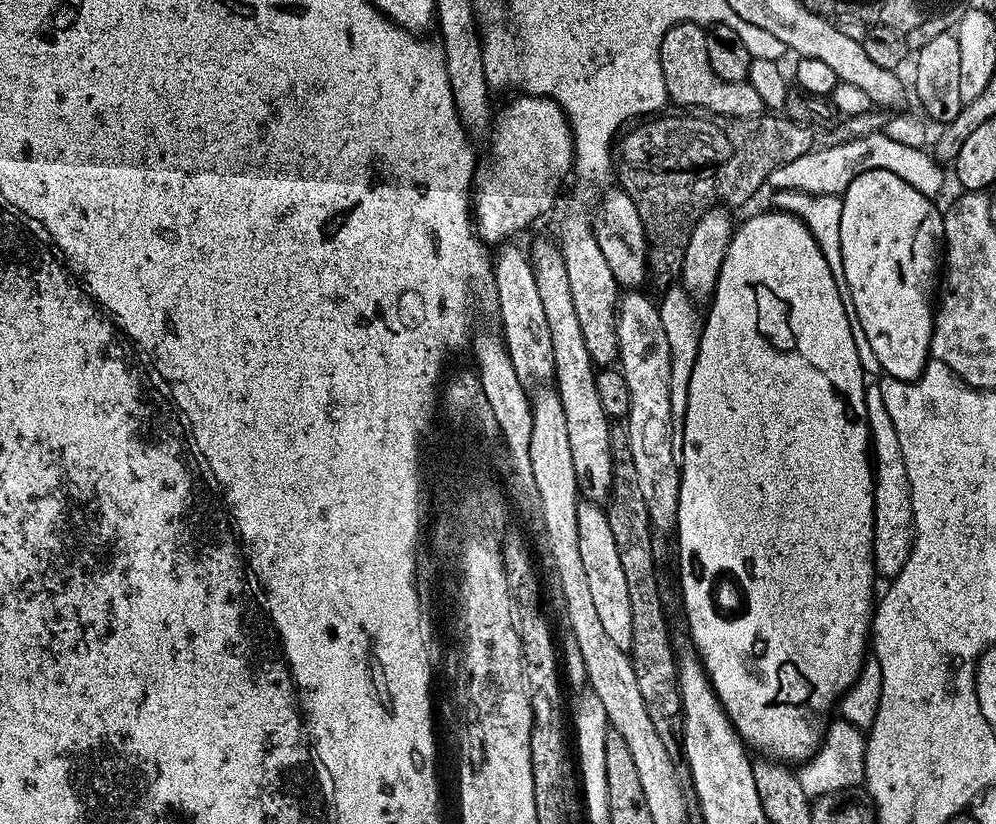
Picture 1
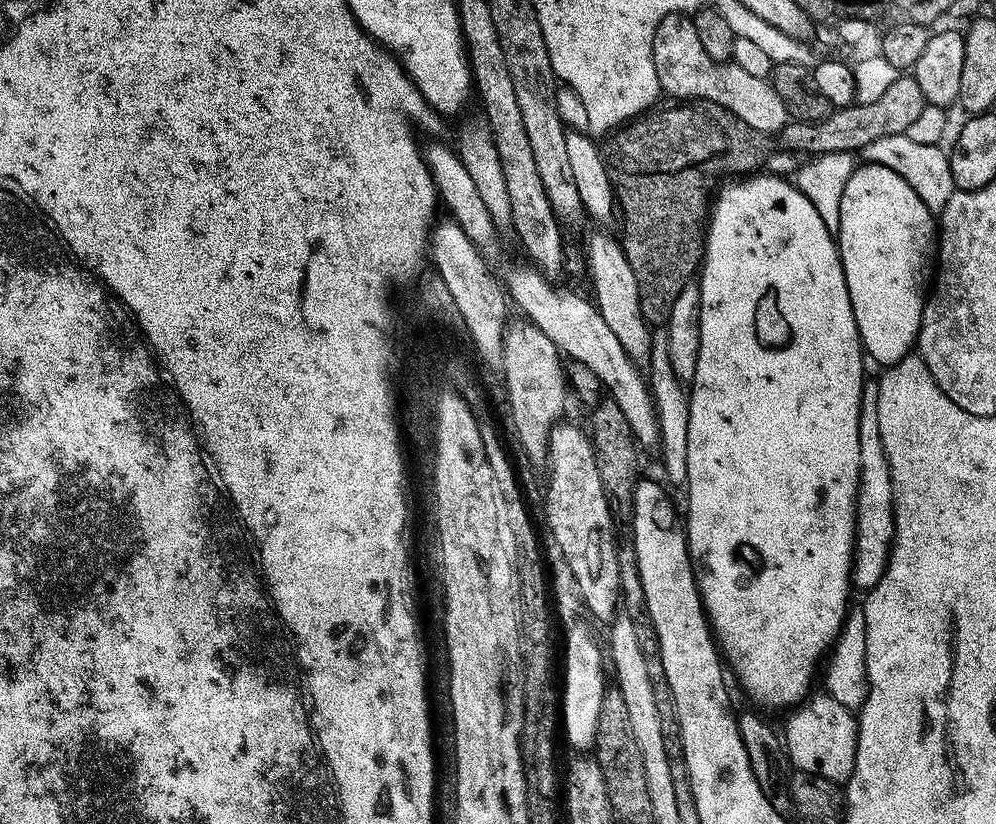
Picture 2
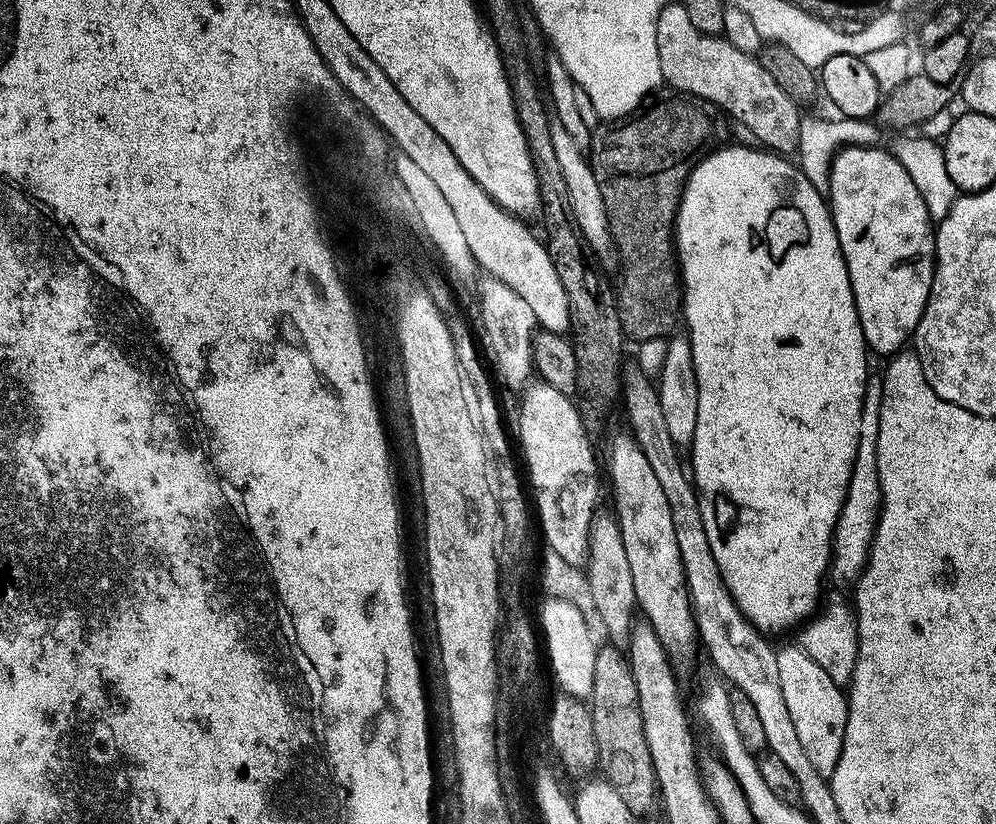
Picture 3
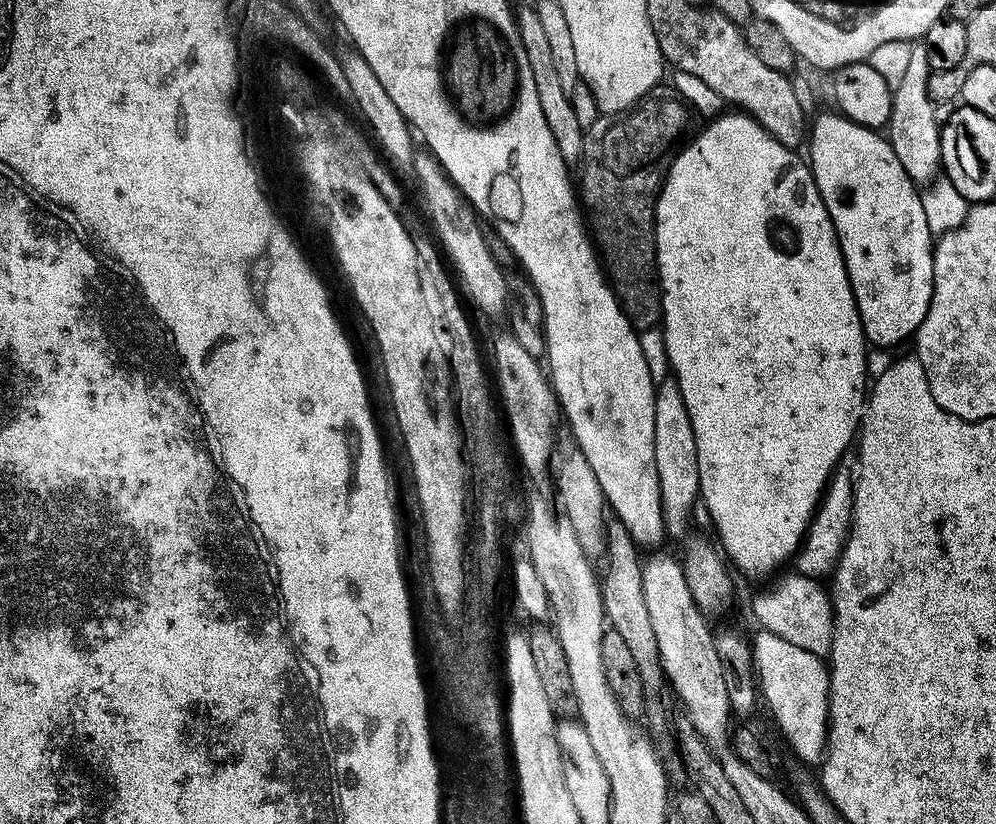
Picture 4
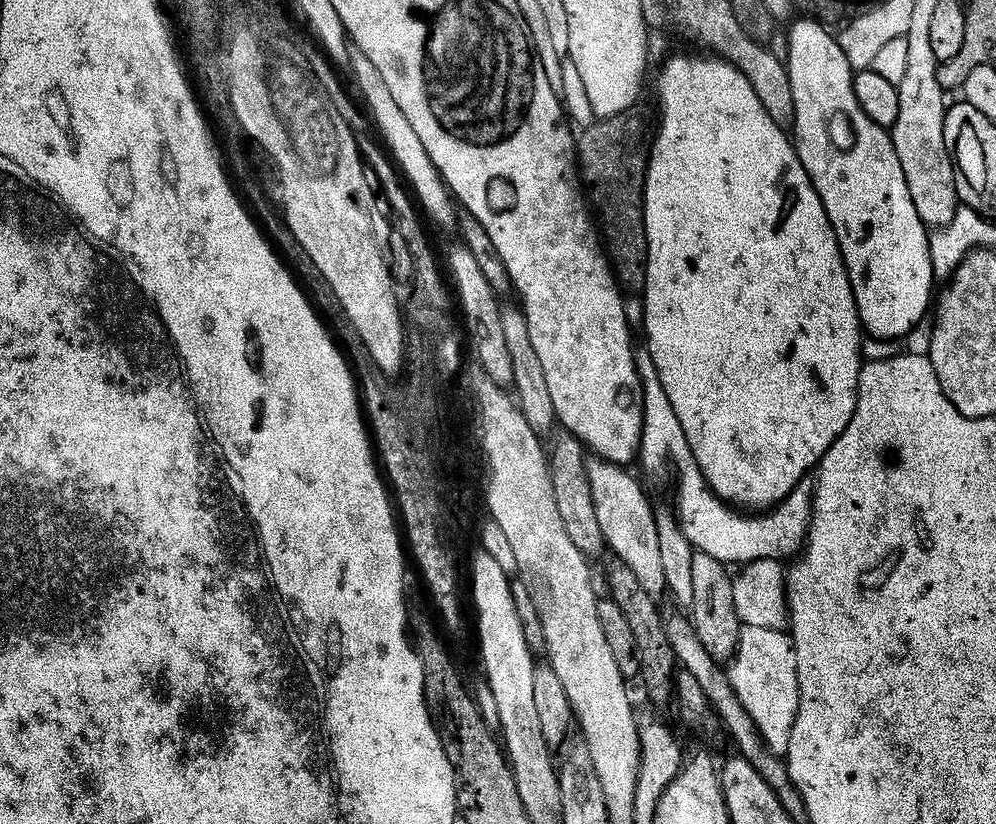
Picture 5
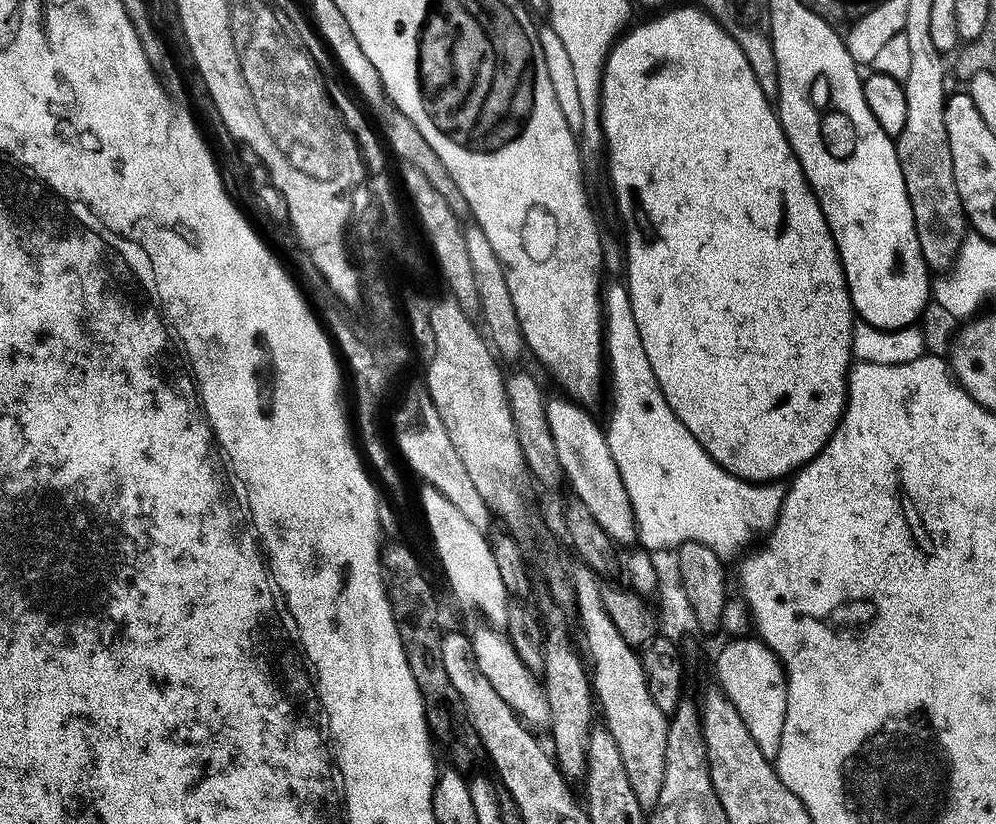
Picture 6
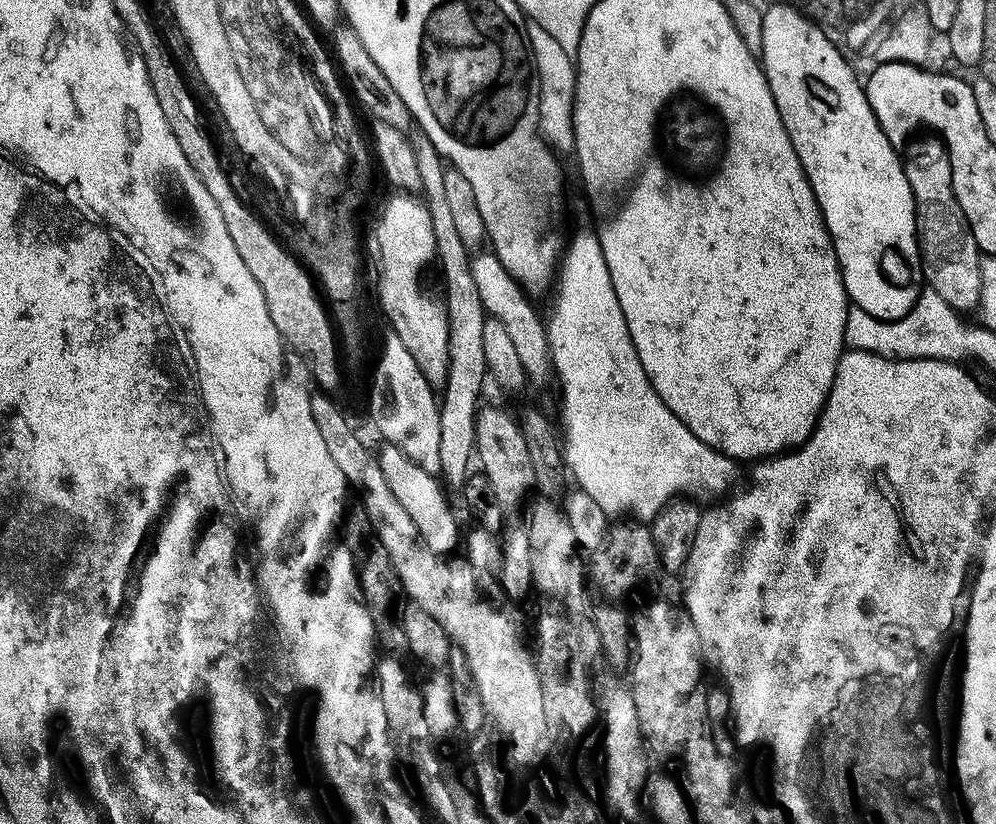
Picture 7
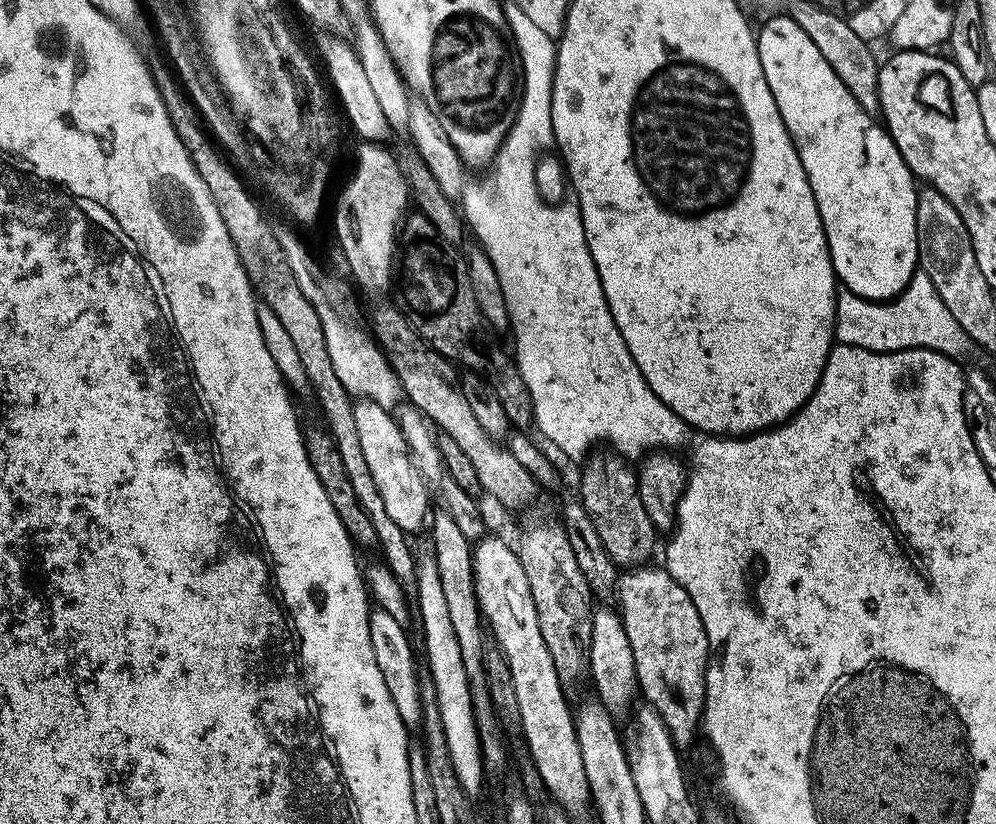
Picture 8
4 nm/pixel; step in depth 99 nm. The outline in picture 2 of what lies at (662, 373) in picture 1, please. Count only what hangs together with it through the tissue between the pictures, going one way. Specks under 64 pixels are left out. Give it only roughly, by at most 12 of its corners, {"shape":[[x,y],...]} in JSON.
{"shape":[[621,241],[586,247],[594,306],[629,358],[647,361],[653,329]]}

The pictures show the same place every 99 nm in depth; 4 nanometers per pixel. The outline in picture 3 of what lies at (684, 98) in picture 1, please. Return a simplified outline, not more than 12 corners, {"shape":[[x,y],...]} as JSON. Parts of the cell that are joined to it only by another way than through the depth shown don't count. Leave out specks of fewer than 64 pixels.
{"shape":[[656,23],[662,81],[715,104],[767,151],[797,151],[801,105],[755,55]]}

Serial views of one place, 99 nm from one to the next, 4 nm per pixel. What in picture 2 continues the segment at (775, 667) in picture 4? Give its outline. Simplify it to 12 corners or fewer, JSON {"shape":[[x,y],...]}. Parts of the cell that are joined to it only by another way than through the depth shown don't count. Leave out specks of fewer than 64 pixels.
{"shape":[[827,694],[791,713],[793,769],[852,777],[857,717]]}

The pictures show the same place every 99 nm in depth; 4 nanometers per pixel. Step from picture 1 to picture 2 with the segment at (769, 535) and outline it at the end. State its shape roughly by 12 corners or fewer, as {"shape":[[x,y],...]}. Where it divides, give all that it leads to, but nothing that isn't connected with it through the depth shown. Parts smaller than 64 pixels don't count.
{"shape":[[783,175],[715,193],[688,553],[745,694],[854,588],[866,353]]}

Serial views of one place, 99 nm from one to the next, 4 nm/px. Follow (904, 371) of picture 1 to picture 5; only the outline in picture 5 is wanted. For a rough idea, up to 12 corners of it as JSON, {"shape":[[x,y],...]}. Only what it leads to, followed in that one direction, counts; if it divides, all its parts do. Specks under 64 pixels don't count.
{"shape":[[819,20],[787,29],[790,139],[863,331],[933,299],[891,135]]}

